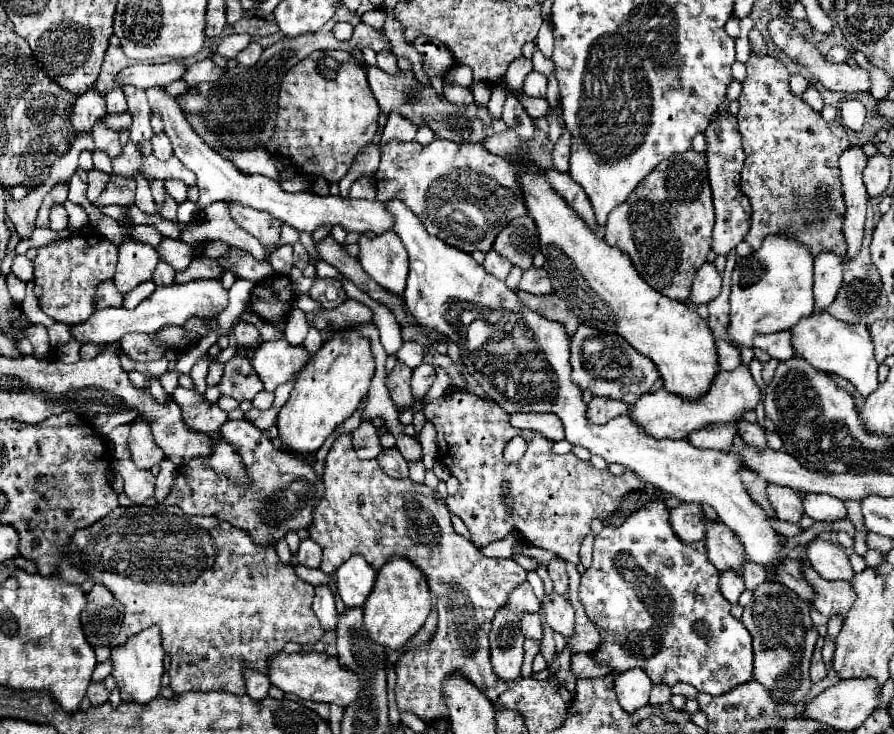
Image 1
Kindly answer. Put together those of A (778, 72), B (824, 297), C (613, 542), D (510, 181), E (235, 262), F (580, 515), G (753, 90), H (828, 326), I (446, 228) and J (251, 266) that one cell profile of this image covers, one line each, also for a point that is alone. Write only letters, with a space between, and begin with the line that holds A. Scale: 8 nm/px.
A G
B
C
D I
E J
F
H

